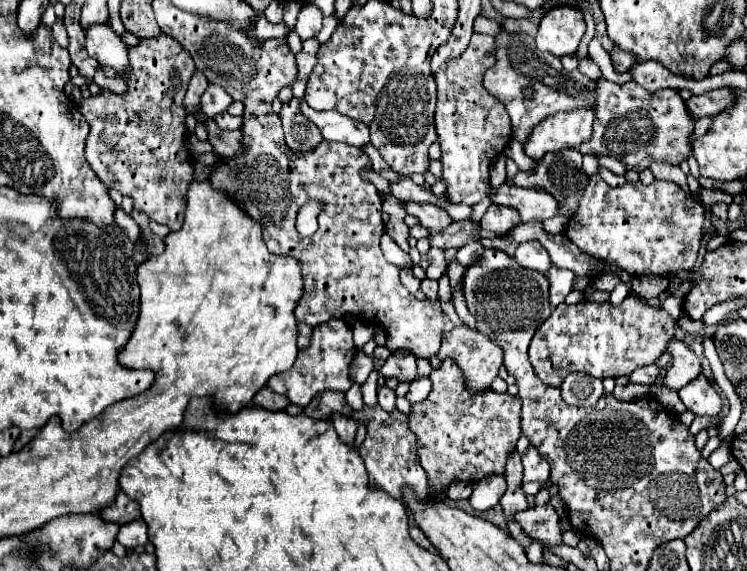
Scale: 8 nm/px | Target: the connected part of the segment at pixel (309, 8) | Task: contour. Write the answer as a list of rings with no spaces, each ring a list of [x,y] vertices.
[[[304,5],[298,15],[294,31],[300,35],[302,41],[306,41],[310,37],[316,37],[320,29],[322,29],[322,11],[316,5]]]

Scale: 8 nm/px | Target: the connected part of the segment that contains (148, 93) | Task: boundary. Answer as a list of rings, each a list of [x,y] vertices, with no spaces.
[[[162,33],[162,35],[156,37],[156,39],[154,39],[154,37],[152,37],[152,39],[140,39],[140,43],[138,43],[136,47],[130,47],[130,49],[128,49],[128,59],[130,59],[130,65],[128,65],[130,71],[128,71],[128,77],[122,77],[122,79],[126,81],[126,93],[118,95],[118,93],[112,93],[112,91],[108,91],[108,89],[100,87],[100,93],[98,93],[98,95],[92,95],[90,99],[84,99],[82,105],[80,105],[82,115],[84,115],[86,121],[90,123],[90,135],[88,135],[88,141],[86,141],[86,159],[88,159],[90,167],[94,169],[94,173],[100,177],[100,181],[104,181],[106,187],[114,187],[114,189],[118,189],[122,195],[130,195],[130,197],[134,199],[134,207],[136,207],[136,209],[146,211],[152,221],[166,225],[170,231],[178,231],[178,229],[182,227],[184,211],[186,211],[186,209],[184,209],[184,205],[186,205],[184,195],[186,195],[188,185],[190,185],[190,181],[192,181],[192,159],[190,159],[190,153],[188,153],[186,141],[184,141],[184,139],[186,139],[186,125],[184,125],[186,109],[184,109],[182,99],[184,99],[184,95],[186,95],[188,81],[190,81],[192,73],[196,71],[196,67],[194,67],[192,57],[186,53],[186,49],[180,47],[180,43],[178,43],[176,39],[172,39],[172,37],[168,37],[166,33]]]

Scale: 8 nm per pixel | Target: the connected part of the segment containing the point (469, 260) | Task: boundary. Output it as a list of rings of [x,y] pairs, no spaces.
[[[480,241],[468,243],[468,245],[464,245],[464,247],[456,253],[456,259],[458,259],[464,267],[470,267],[470,265],[474,265],[474,255],[480,255],[482,249],[484,249],[484,247],[480,245]]]

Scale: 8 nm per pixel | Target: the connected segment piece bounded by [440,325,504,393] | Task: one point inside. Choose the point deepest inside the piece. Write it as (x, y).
(461, 343)

